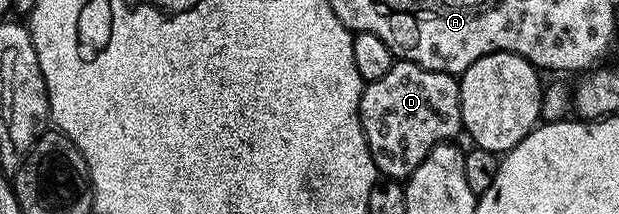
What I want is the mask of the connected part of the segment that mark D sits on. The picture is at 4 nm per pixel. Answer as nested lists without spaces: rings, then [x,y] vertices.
[[[396,61],[380,81],[363,86],[358,112],[379,176],[405,181],[436,145],[457,140],[457,135],[463,134],[458,85],[455,76],[443,71]]]

